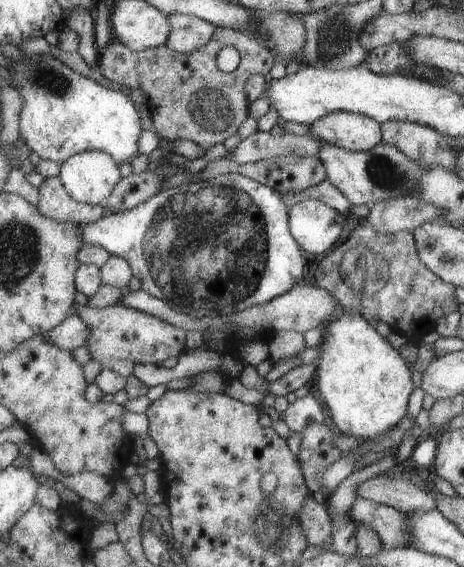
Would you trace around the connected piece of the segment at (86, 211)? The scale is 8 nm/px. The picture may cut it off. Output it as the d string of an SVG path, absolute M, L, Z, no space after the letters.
M60 176L45 178L39 186L39 196L38 210L58 222L93 223L106 214L103 203L92 205L74 200L66 192Z

